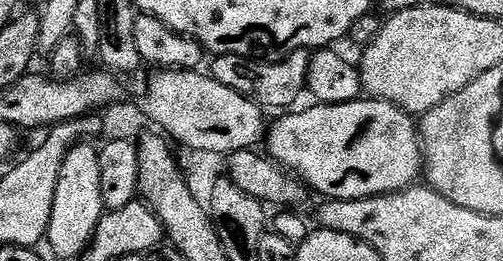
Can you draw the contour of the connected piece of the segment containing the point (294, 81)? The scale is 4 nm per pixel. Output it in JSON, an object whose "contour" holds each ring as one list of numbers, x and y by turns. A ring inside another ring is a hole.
{"contour":[[296,50,294,54,288,54,279,62,262,62,255,58,218,54,212,59,211,77,219,84,251,100,255,105,260,106,262,111,285,112,296,107,300,103,297,101,300,100,301,94,306,93,305,81,310,57,310,51,307,50]]}

